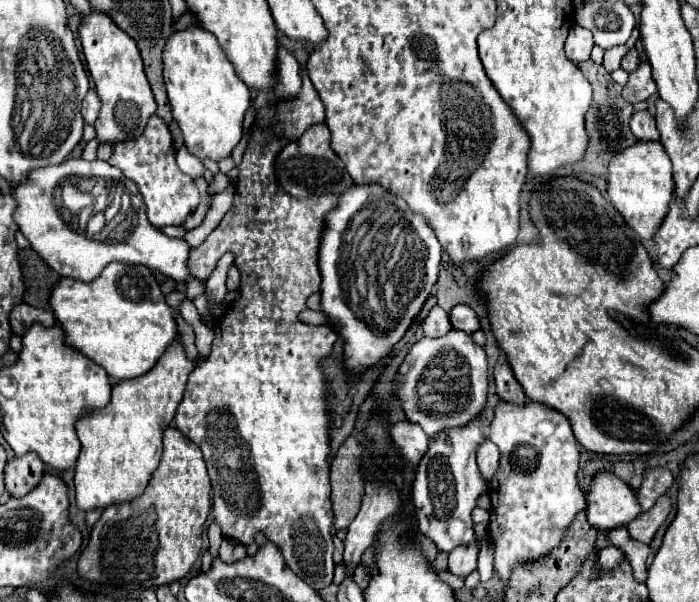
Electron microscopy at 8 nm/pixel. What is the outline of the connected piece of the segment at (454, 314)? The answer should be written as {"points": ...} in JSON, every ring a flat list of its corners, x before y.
{"points":[[459,304,449,312,449,322,455,330,463,330,467,334,473,334,475,330,479,330,479,320,475,312,465,304]]}

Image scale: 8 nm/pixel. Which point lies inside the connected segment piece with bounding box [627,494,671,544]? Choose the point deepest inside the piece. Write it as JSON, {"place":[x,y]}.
{"place":[642,528]}

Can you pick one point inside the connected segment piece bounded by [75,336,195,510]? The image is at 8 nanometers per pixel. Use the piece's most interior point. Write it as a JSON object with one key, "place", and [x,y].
{"place":[121,445]}

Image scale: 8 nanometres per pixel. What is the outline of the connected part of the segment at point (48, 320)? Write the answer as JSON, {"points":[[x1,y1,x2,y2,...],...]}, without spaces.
{"points":[[19,304,15,306,15,310,11,310,11,318,9,318,9,324,11,324,11,330,19,336,25,334,25,330,35,324,35,322,41,322,45,328,53,326,55,324,55,316,49,312,49,310,43,310,43,308,33,308,29,304]]}

